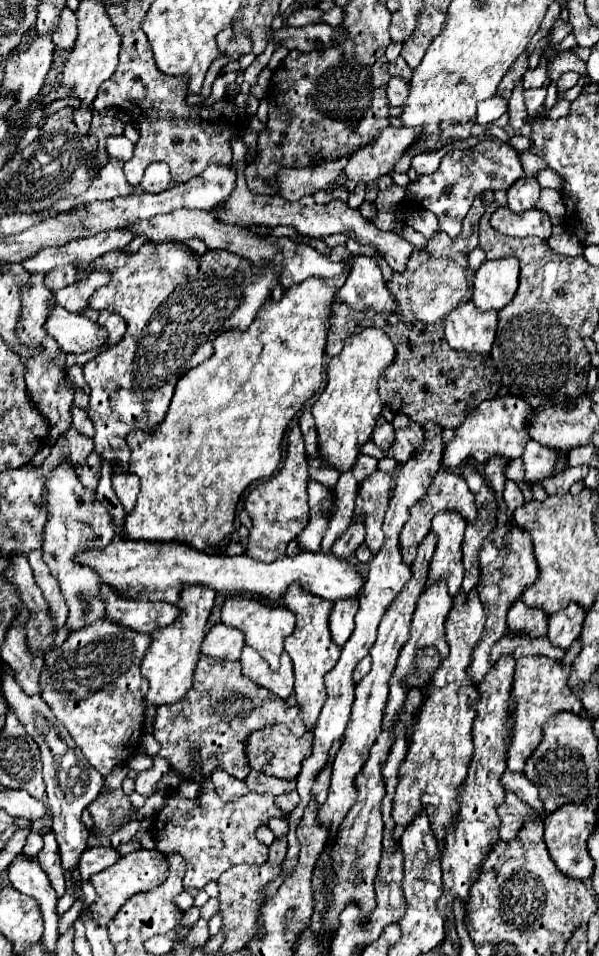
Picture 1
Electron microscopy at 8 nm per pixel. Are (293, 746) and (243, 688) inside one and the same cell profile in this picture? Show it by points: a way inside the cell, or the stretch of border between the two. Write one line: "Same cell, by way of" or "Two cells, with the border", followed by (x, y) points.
Two cells, with the border (251, 771), (245, 759), (245, 743), (250, 738), (251, 733), (279, 723), (285, 724), (294, 736), (303, 736), (308, 730)

